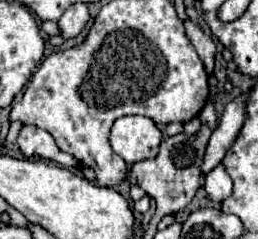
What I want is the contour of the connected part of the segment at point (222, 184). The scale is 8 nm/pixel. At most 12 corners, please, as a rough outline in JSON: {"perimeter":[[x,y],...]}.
{"perimeter":[[221,163],[205,175],[205,197],[213,203],[233,195]]}

